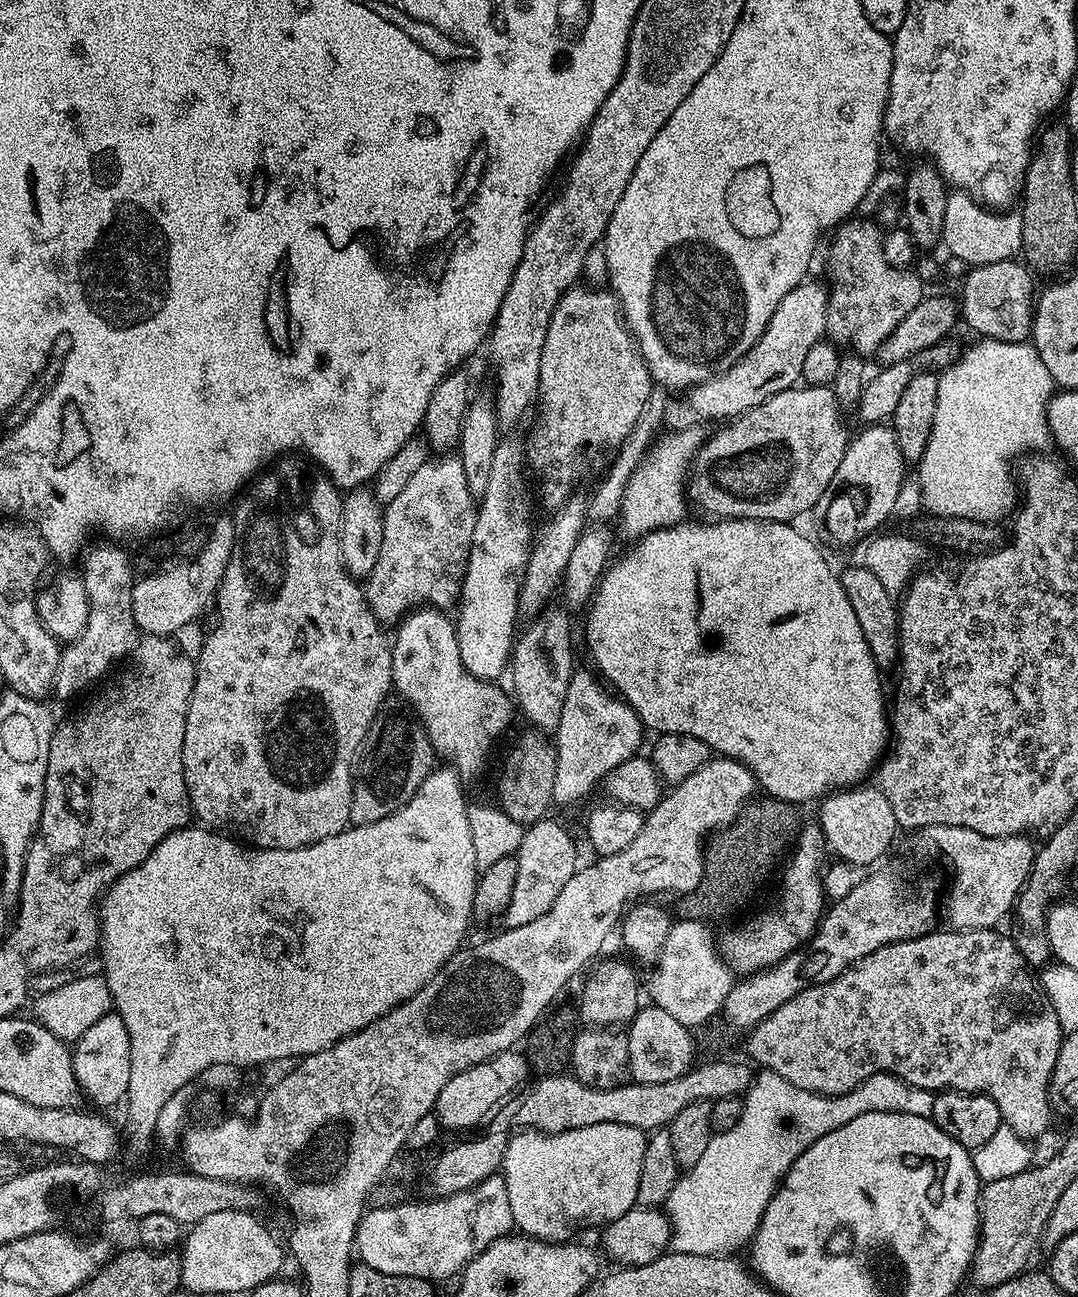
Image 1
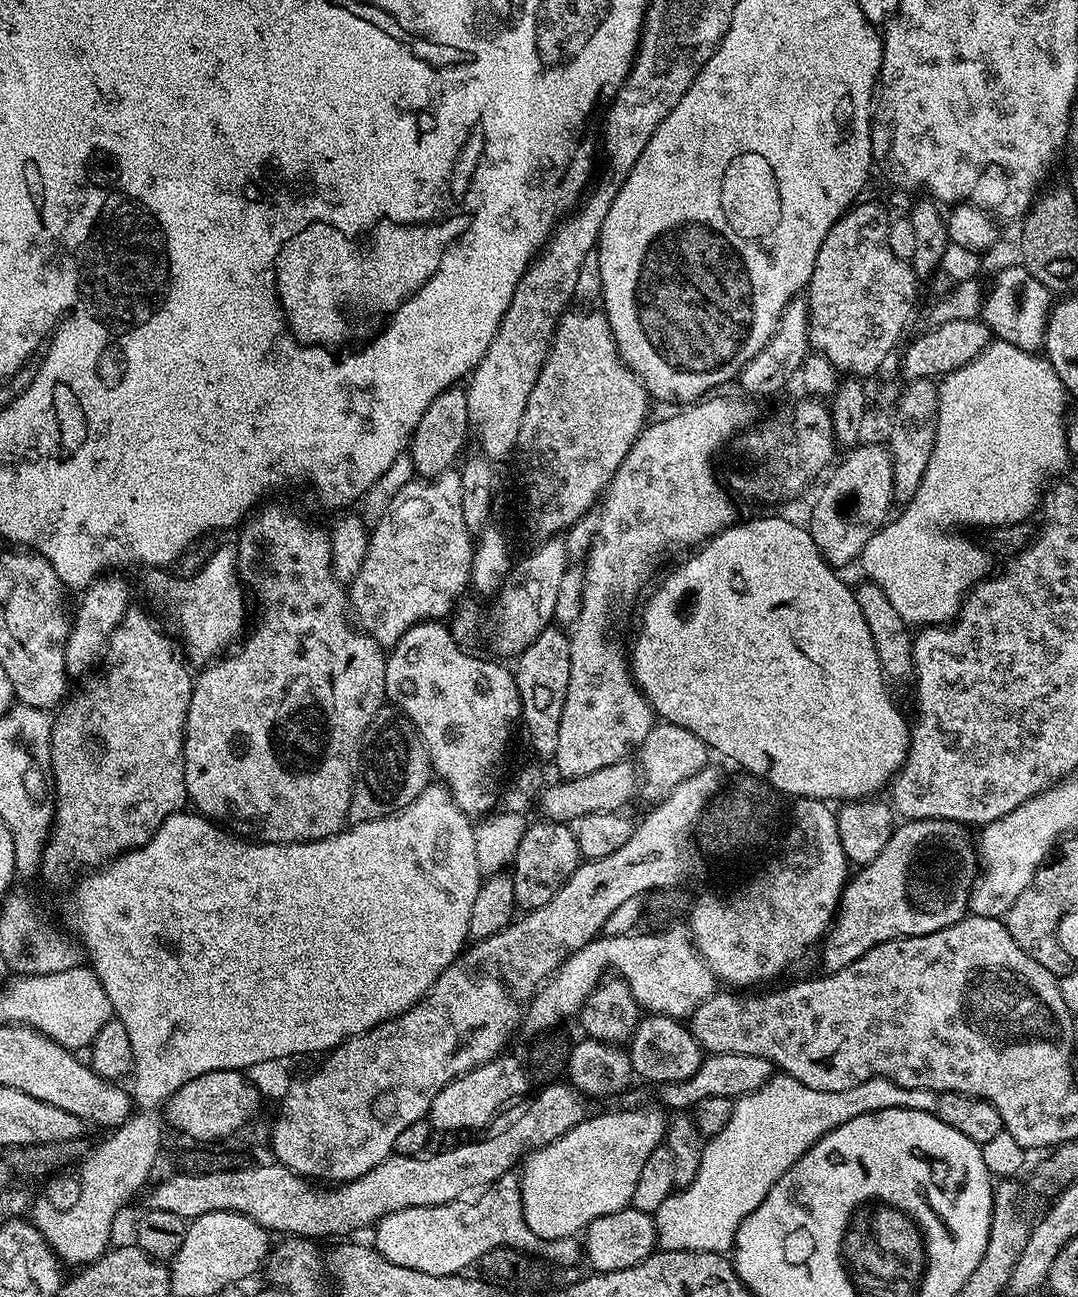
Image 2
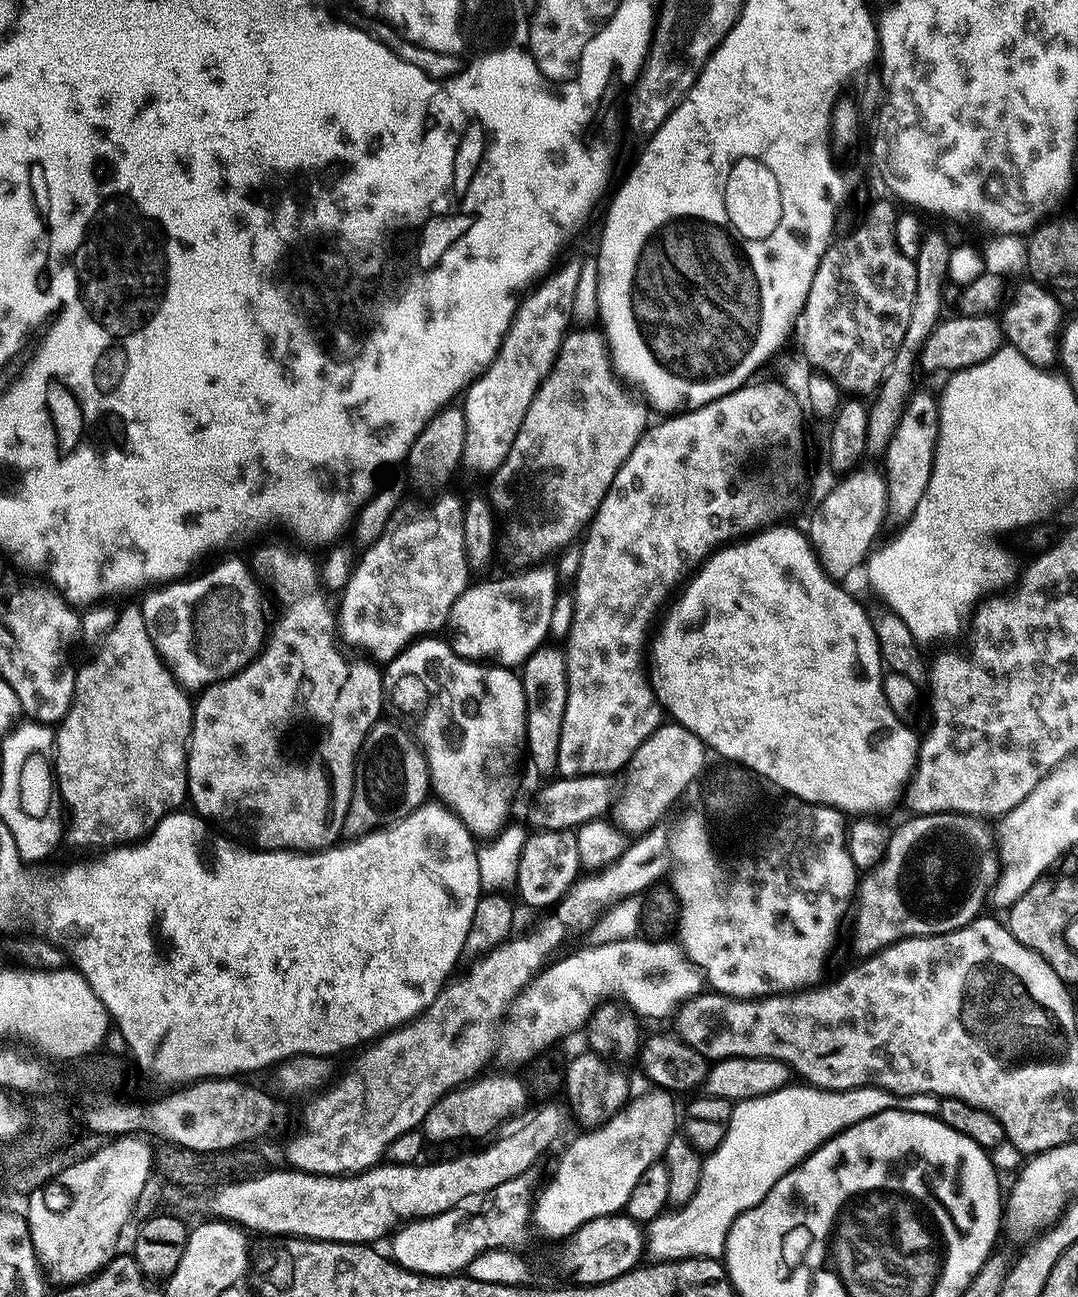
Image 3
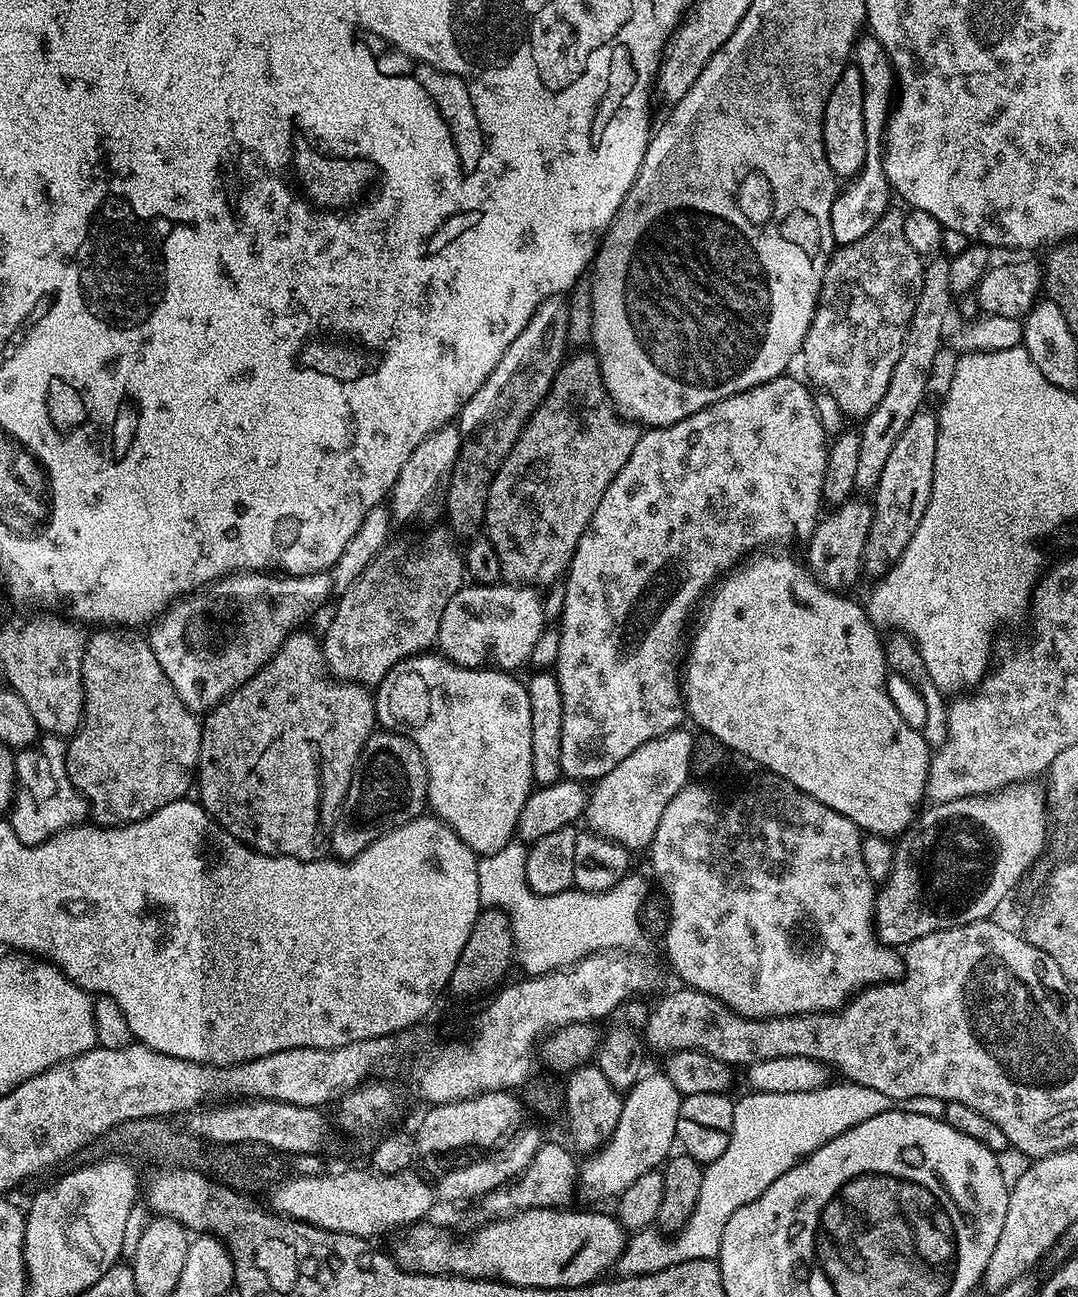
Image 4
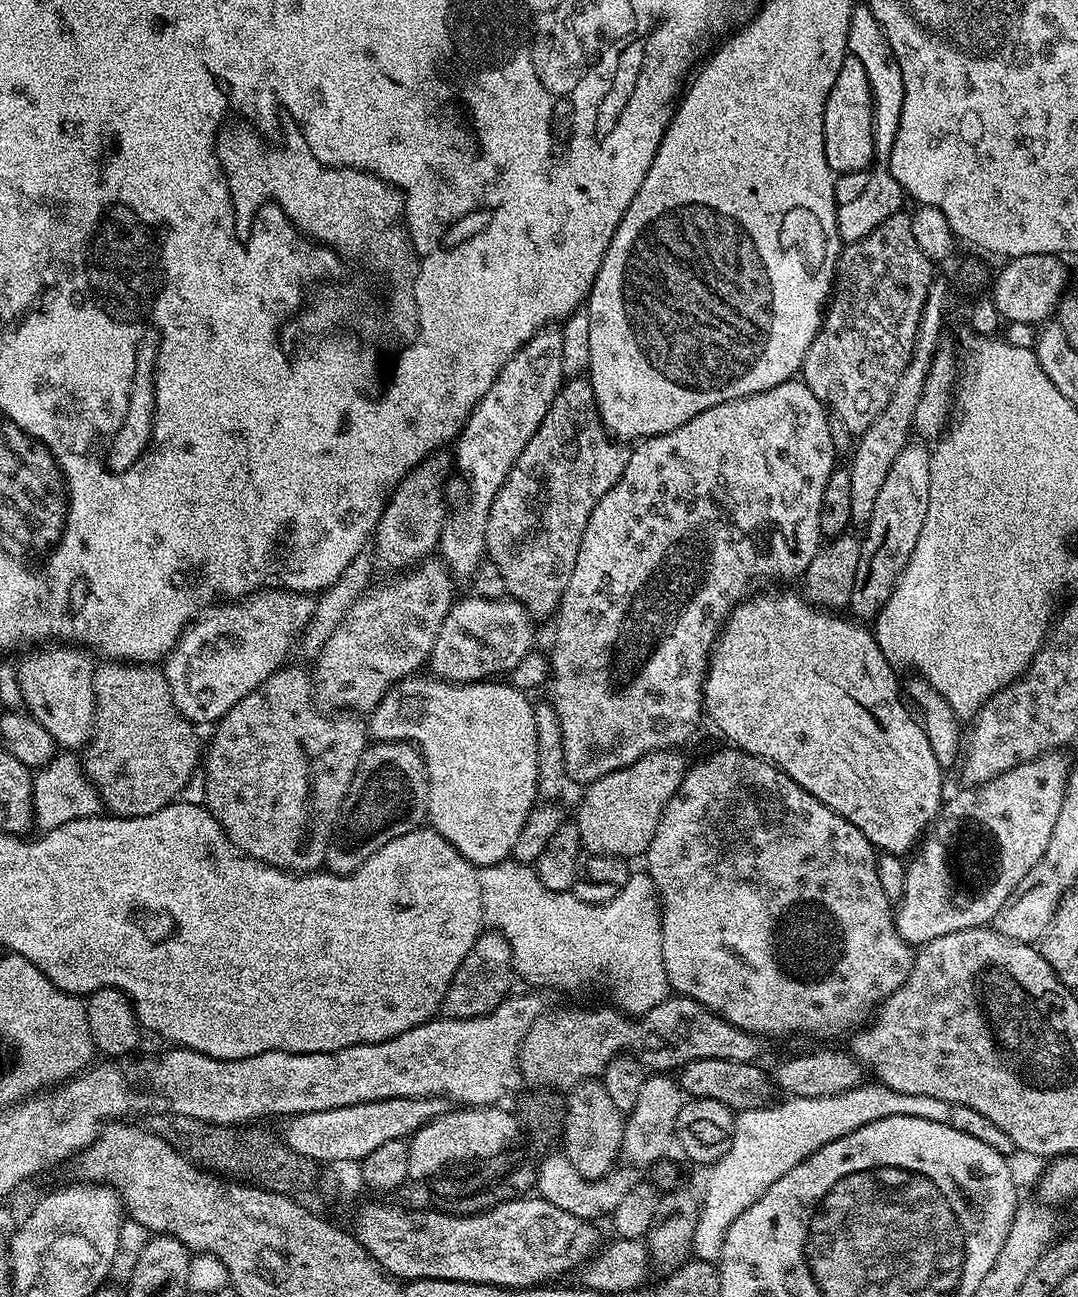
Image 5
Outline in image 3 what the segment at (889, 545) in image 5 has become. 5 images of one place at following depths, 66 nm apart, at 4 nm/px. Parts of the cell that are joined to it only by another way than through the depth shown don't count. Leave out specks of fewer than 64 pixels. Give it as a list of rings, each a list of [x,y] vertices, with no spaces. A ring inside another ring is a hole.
[[[924,392],[913,393],[906,410],[902,412],[898,427],[882,454],[882,475],[887,482],[887,512],[885,523],[900,528],[913,516],[925,493],[926,485],[933,472],[933,454],[936,452],[937,432],[940,429],[939,401],[935,395]]]

